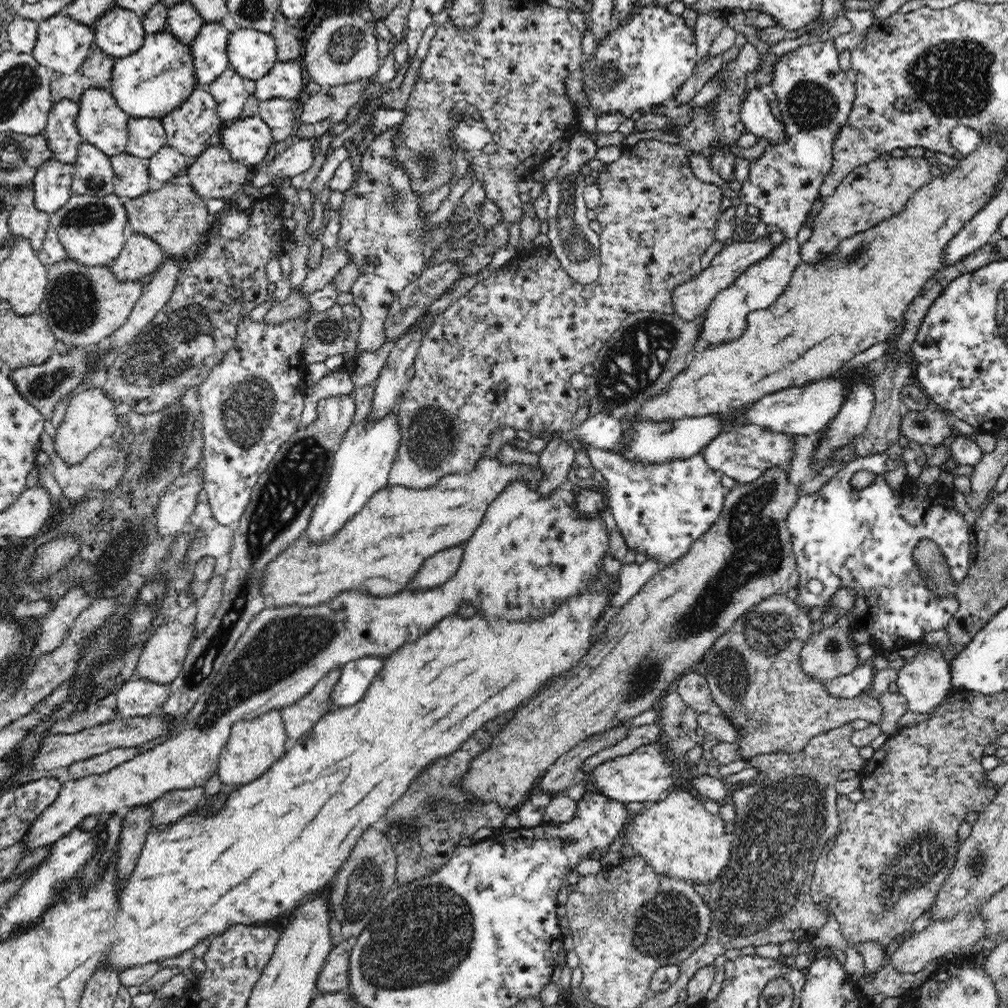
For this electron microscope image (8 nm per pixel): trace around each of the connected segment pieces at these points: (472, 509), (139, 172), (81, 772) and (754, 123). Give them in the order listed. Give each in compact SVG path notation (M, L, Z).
M481 457L474 470L466 474L449 474L438 480L437 484L418 490L404 486L383 487L370 498L362 510L350 518L330 540L309 542L306 533L302 532L288 549L265 569L261 592L263 598L272 598L275 607L288 605L316 606L330 602L332 598L344 592L361 592L376 598L392 597L408 587L416 573L421 570L422 564L438 552L460 546L469 540L474 530L484 520L484 514L492 501L498 498L508 484L523 480L528 488L536 491L542 473L540 467L530 464L512 463L502 464L496 457Z
M123 153L110 157L114 169L114 194L119 198L138 198L146 194L150 188L148 159L140 159Z
M138 747L114 748L104 752L104 754L98 754L98 756L70 764L68 773L72 779L86 778L86 776L92 776L92 774L104 774L104 772L120 766L123 762L132 760L139 754Z
M755 88L745 94L740 115L748 133L765 138L774 145L785 140L784 123L773 115L761 89Z

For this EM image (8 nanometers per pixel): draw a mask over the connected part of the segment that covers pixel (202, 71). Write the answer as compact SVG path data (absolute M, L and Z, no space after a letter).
M222 21L205 23L198 36L192 40L192 61L194 61L196 88L208 88L228 68L226 44L231 32Z

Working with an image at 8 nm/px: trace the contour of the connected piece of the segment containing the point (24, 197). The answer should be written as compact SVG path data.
M23 187L17 201L17 206L9 217L9 237L28 239L34 251L42 250L44 239L51 222L48 214L41 212L34 203L34 189Z

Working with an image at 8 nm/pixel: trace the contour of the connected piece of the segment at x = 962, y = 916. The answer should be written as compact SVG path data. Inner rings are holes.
M973 907L956 914L952 920L936 920L922 931L913 933L899 947L894 947L894 952L889 956L890 966L898 973L920 972L931 960L939 959L952 952L956 955L968 953L975 942L978 942L986 932L986 921L976 913Z

